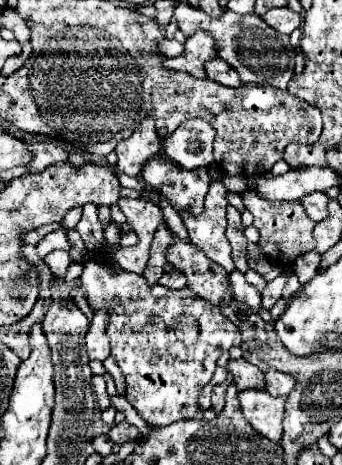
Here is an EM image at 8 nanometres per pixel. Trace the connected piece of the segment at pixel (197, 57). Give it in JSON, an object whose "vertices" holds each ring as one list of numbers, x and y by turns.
{"vertices":[[202,30,190,36,184,44,184,52,176,58,164,58,162,64,166,68,178,70,178,72,188,72,196,78,206,78,204,74,204,62,208,58,216,56,216,46,212,46,212,38,204,34]]}

